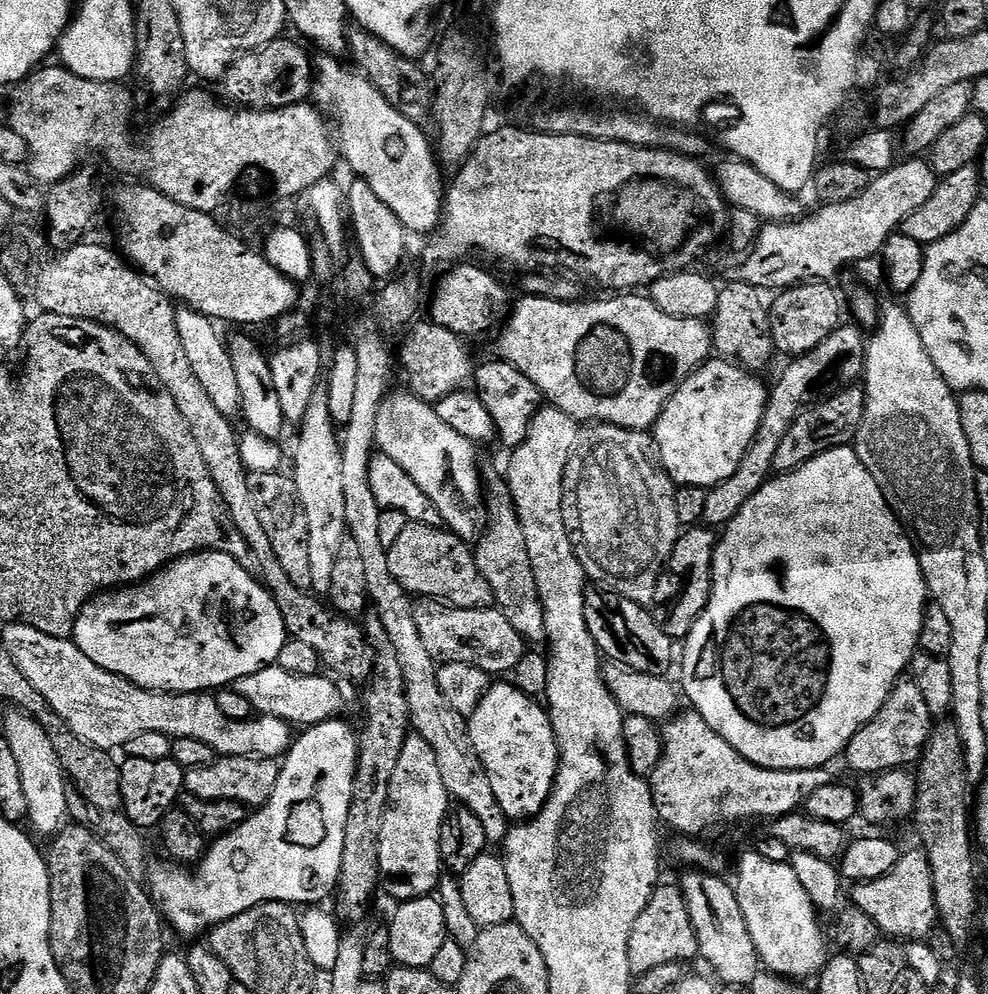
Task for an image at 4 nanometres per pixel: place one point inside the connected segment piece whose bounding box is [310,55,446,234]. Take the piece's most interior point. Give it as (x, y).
(390, 153)

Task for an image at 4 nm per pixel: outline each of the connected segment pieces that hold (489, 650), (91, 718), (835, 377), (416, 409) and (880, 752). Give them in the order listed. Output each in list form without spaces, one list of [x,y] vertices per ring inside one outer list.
[[[423,598],[417,599],[414,607],[418,634],[437,665],[466,662],[466,666],[478,666],[490,674],[511,674],[514,666],[522,662],[526,642],[518,634],[518,630],[514,630],[514,626],[506,622],[499,608],[454,608],[447,602]]]
[[[5,623],[2,643],[14,658],[18,670],[26,674],[30,686],[50,702],[50,706],[70,726],[70,730],[78,738],[82,738],[93,748],[105,750],[123,749],[130,738],[145,732],[146,734],[166,734],[173,738],[198,738],[198,742],[206,742],[220,756],[257,756],[260,760],[276,760],[283,757],[292,747],[294,739],[293,725],[273,716],[257,715],[250,720],[234,722],[234,718],[226,718],[218,706],[215,695],[208,692],[151,692],[131,684],[113,672],[102,670],[71,639],[54,638],[50,634],[42,634],[42,630],[34,630],[25,624]]]
[[[849,322],[834,330],[826,342],[816,346],[804,356],[797,356],[791,361],[792,364],[780,376],[780,385],[771,389],[768,398],[768,409],[764,412],[764,418],[760,423],[760,435],[756,443],[749,448],[744,455],[744,463],[739,470],[730,478],[726,478],[721,484],[711,489],[706,498],[706,514],[703,523],[708,526],[726,526],[736,517],[738,510],[750,502],[750,498],[760,485],[765,483],[766,478],[773,475],[772,463],[774,454],[778,454],[778,446],[782,438],[786,438],[786,430],[794,426],[801,412],[805,411],[808,399],[812,392],[819,388],[843,389],[852,386],[864,375],[864,353],[866,351],[866,336],[855,323]]]
[[[407,390],[395,392],[385,396],[382,406],[378,410],[376,448],[383,455],[394,458],[394,462],[398,462],[398,466],[402,466],[402,470],[406,470],[406,474],[410,474],[410,478],[414,478],[414,482],[422,490],[422,494],[426,494],[426,498],[430,498],[430,502],[434,502],[434,507],[437,508],[443,527],[447,531],[453,532],[459,540],[475,541],[482,532],[481,525],[476,525],[475,512],[475,508],[479,504],[481,507],[482,504],[482,476],[480,480],[480,468],[476,465],[477,445],[462,438],[462,434],[458,434],[458,430],[450,430],[450,426],[446,426],[446,422],[442,422],[442,418],[438,418],[433,405],[428,404],[425,400],[419,400]]]
[[[901,678],[892,687],[892,693],[888,695],[878,714],[874,714],[874,718],[866,722],[866,726],[862,726],[858,734],[854,734],[854,738],[850,738],[842,753],[842,760],[848,763],[850,771],[861,772],[861,777],[864,778],[875,778],[882,772],[894,772],[919,765],[933,727],[934,718],[926,707],[918,686],[911,678]]]

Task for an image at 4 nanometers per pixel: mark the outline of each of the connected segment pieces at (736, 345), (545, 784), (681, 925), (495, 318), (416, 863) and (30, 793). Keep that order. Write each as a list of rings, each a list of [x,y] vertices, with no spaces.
[[[743,282],[735,283],[729,288],[720,288],[716,311],[710,320],[712,346],[723,359],[739,364],[753,374],[760,374],[774,357],[770,308],[760,297],[763,296],[761,289]]]
[[[511,682],[493,683],[482,702],[478,702],[478,710],[474,710],[474,714],[467,717],[467,721],[470,742],[482,766],[486,766],[490,786],[494,789],[494,798],[498,798],[498,806],[502,806],[509,821],[527,822],[537,816],[550,798],[556,773],[560,771],[560,747],[556,744],[552,720],[547,711],[537,701],[522,694],[522,690],[518,690]]]
[[[661,883],[652,889],[652,897],[646,910],[638,914],[634,930],[630,930],[628,957],[633,977],[638,978],[648,970],[655,970],[657,966],[666,966],[666,962],[684,964],[699,956],[698,938],[688,913],[688,906],[684,902],[684,891],[675,883]]]
[[[464,262],[445,271],[436,293],[430,296],[431,323],[446,326],[446,330],[461,338],[484,336],[491,328],[499,329],[510,311],[507,290],[490,273],[483,272],[476,264],[468,263],[472,262]]]
[[[410,734],[402,746],[402,755],[398,758],[398,767],[394,770],[394,778],[390,778],[390,794],[382,820],[381,840],[378,842],[378,862],[382,877],[382,888],[393,896],[393,901],[403,902],[431,896],[437,891],[442,877],[440,862],[440,839],[442,838],[442,822],[450,807],[450,797],[442,782],[442,774],[438,770],[438,758],[434,750],[430,750],[426,738]]]
[[[12,710],[9,713],[4,720],[2,738],[10,746],[10,750],[14,750],[14,758],[18,761],[18,771],[22,773],[22,790],[26,793],[28,807],[27,823],[32,823],[42,835],[51,837],[65,827],[69,819],[70,785],[58,762],[54,742],[50,742],[46,730],[42,730],[39,722],[24,712]]]

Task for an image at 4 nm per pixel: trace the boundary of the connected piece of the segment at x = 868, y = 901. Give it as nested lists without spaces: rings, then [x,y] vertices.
[[[922,850],[905,851],[898,866],[894,866],[890,874],[882,874],[882,878],[874,878],[870,882],[852,884],[850,890],[851,907],[862,910],[862,914],[868,915],[880,927],[881,933],[893,941],[920,942],[937,931],[938,915],[932,867],[928,855]]]

